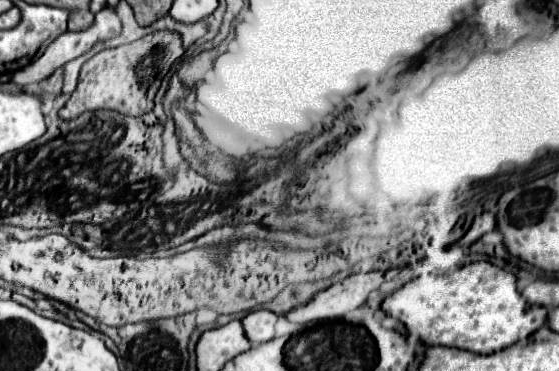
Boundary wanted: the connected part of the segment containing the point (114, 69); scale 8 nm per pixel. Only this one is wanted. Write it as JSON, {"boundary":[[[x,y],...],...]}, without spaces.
{"boundary":[[[155,30],[131,44],[101,50],[83,64],[79,86],[71,94],[65,108],[59,112],[61,118],[69,120],[87,110],[97,108],[111,108],[131,116],[141,116],[153,110],[155,92],[163,76],[169,72],[171,64],[181,56],[181,52],[183,52],[181,38],[177,38],[177,32],[171,30]]]}

